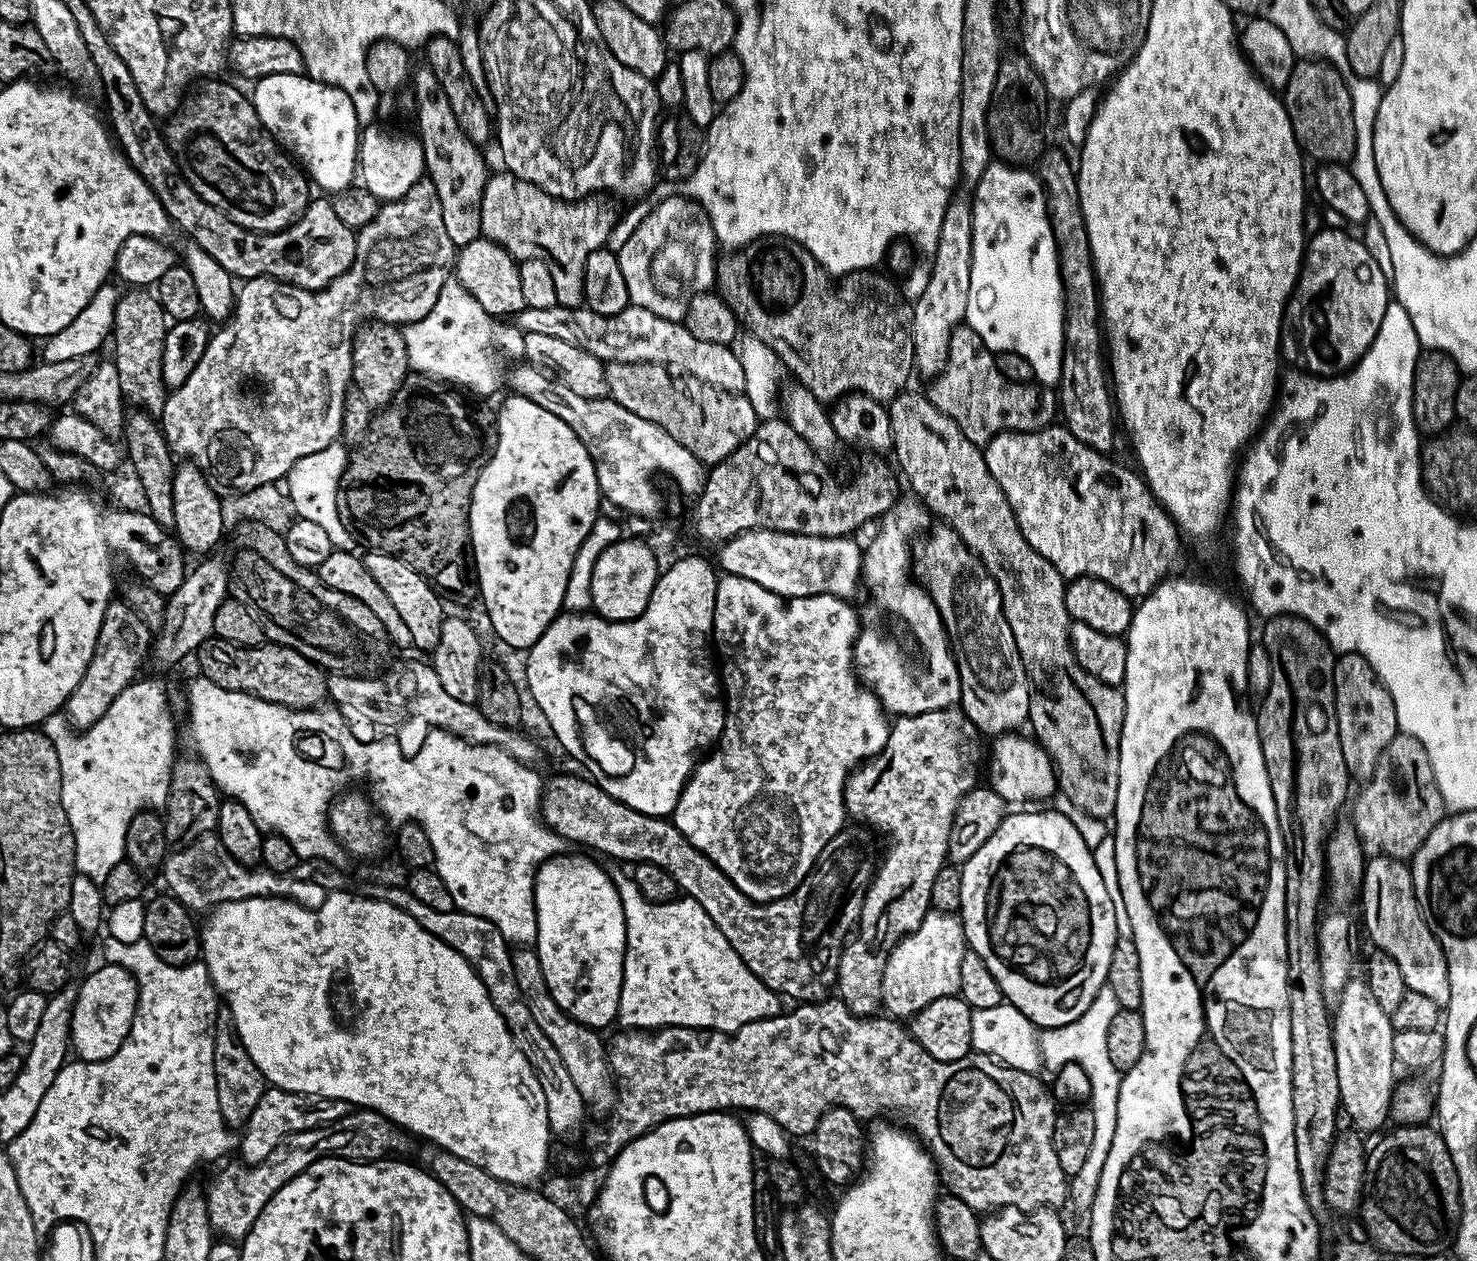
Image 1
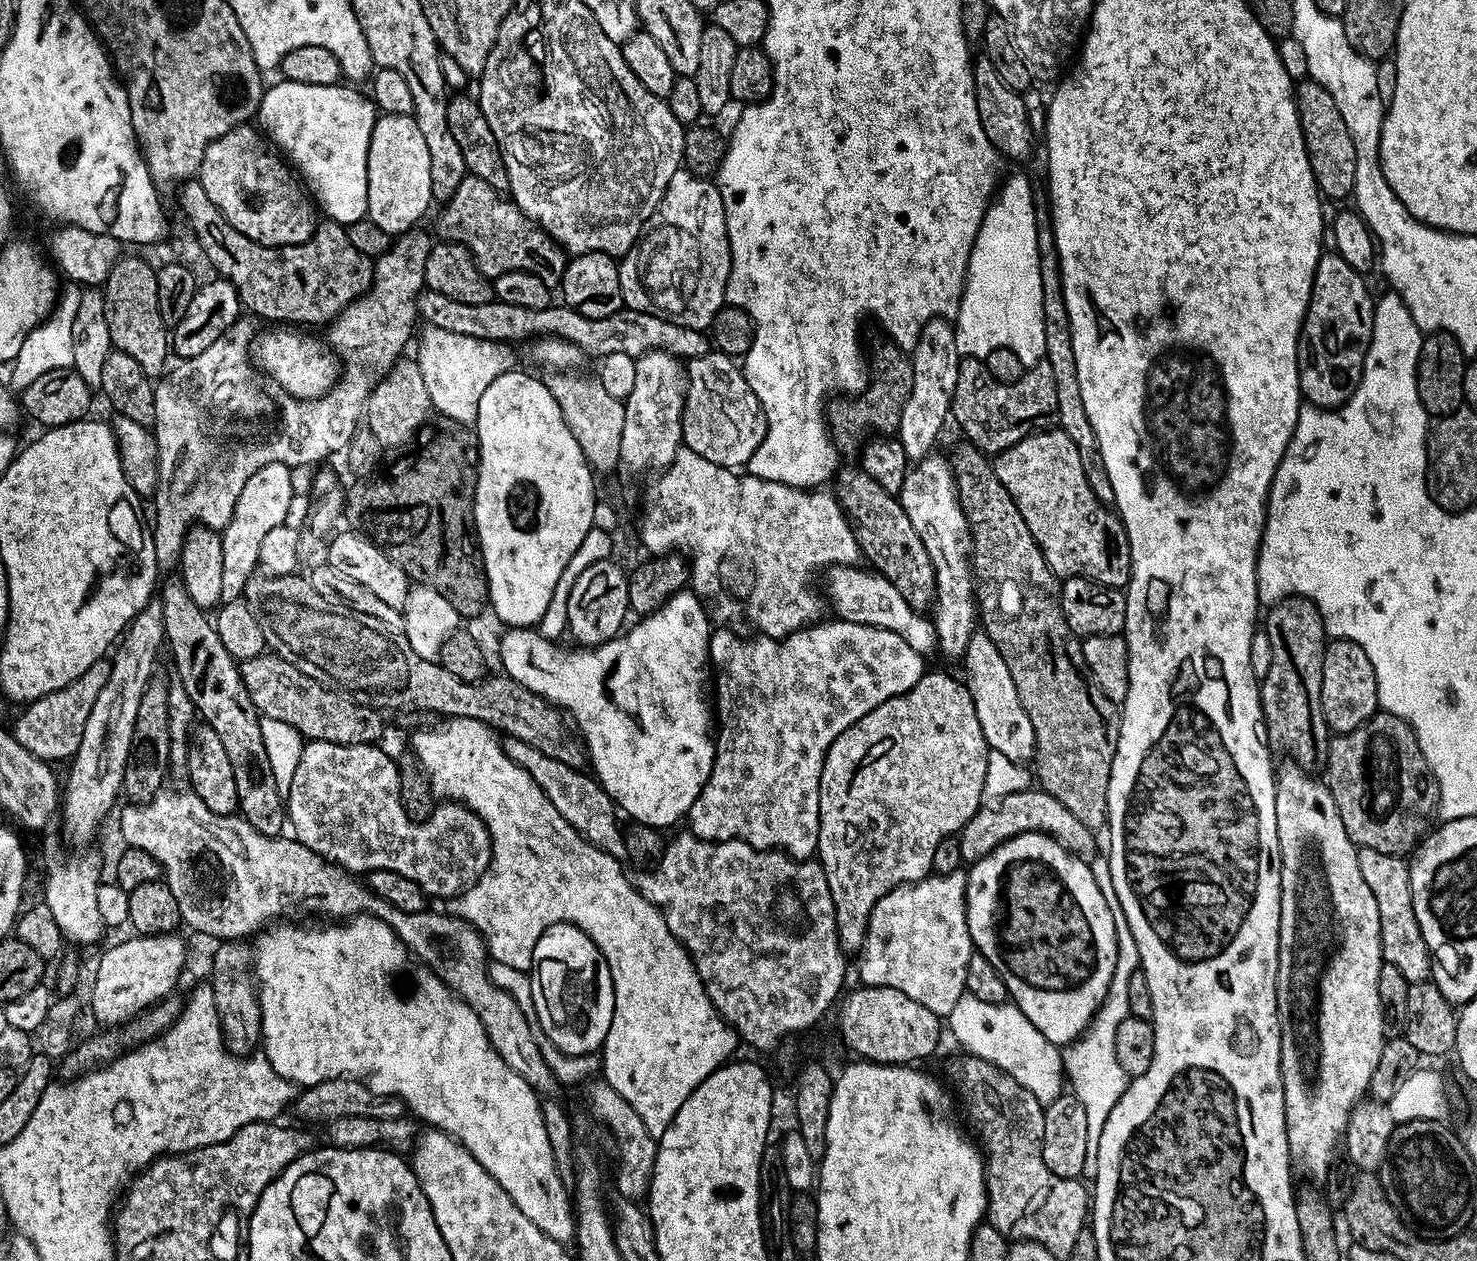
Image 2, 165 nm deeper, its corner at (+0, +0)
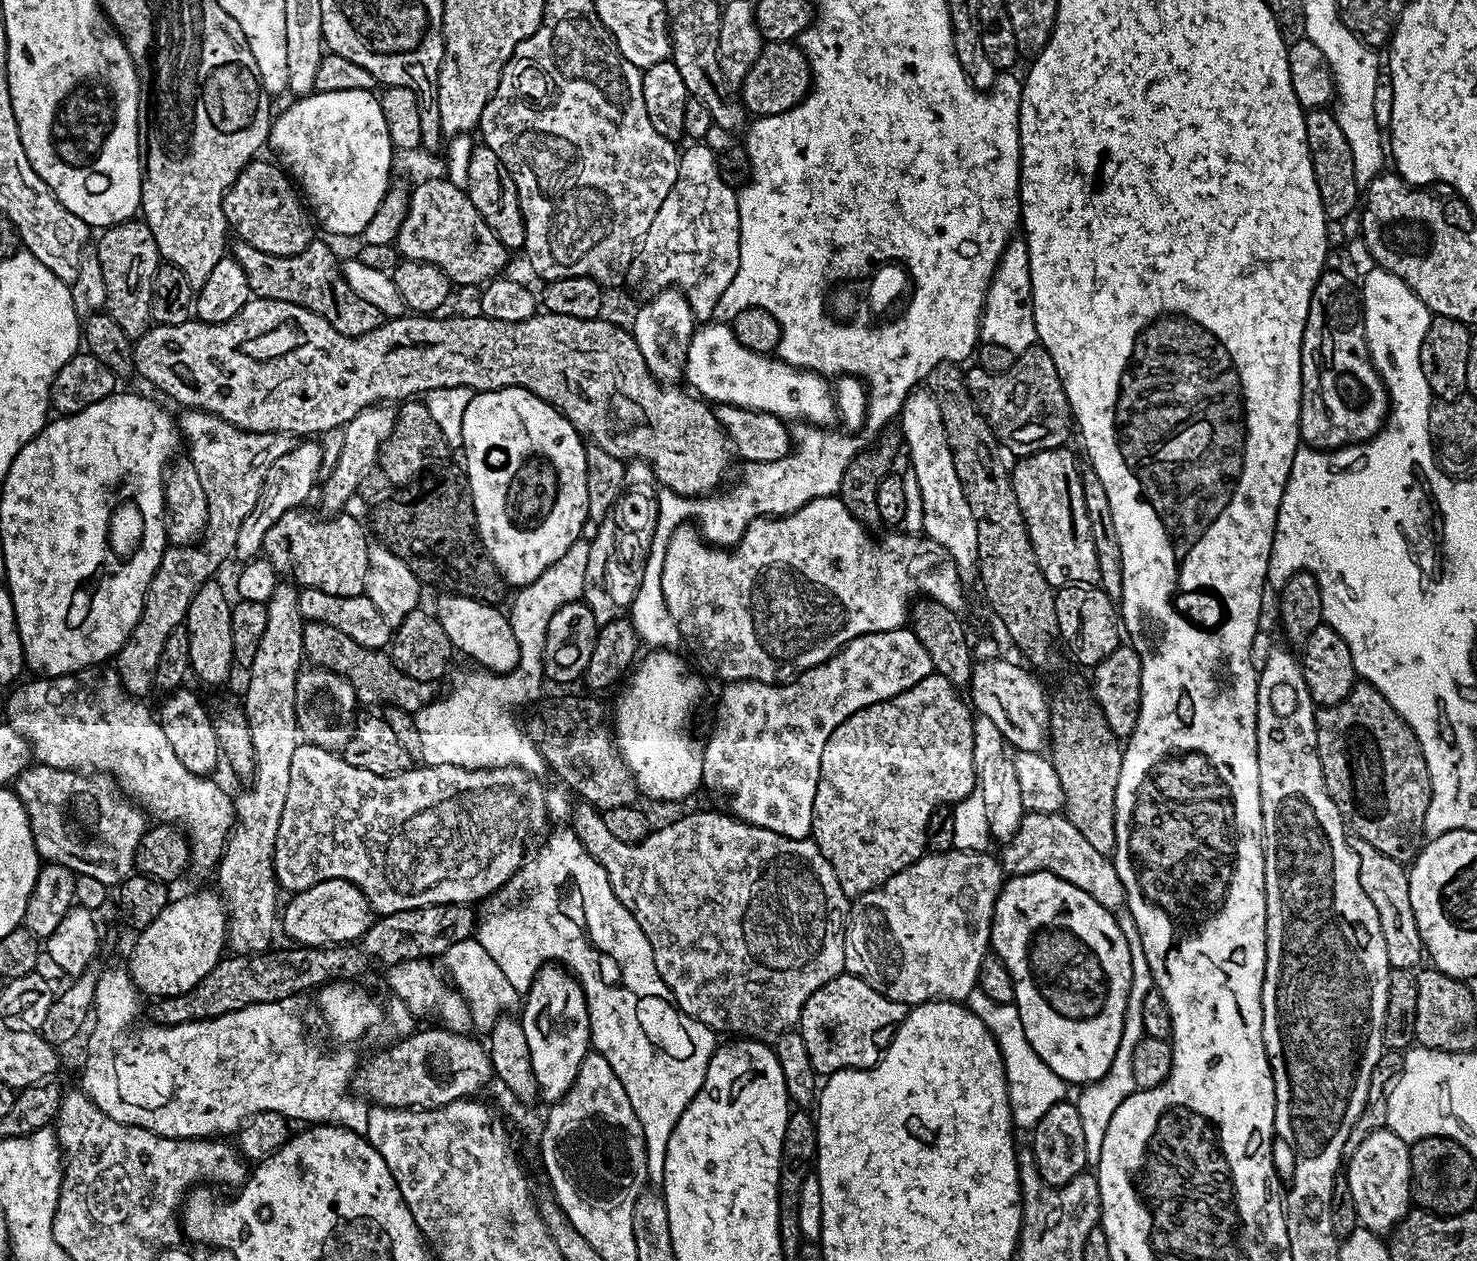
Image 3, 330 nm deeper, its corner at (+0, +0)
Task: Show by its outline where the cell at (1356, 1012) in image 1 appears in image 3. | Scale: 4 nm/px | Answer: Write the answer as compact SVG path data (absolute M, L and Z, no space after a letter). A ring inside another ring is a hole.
M1389 1130L1370 1134L1354 1154L1347 1157L1346 1181L1354 1198L1357 1218L1371 1233L1388 1234L1410 1211L1412 1199L1412 1163L1408 1157L1410 1148L1402 1138Z

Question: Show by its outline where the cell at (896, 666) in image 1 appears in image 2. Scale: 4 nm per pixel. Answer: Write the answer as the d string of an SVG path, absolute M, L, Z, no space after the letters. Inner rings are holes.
M935 458L923 461L922 467L916 466L909 471L906 482L899 494L899 501L905 508L906 514L919 527L922 542L933 562L936 571L936 596L934 601L934 623L936 626L936 639L939 651L948 656L963 657L966 646L970 642L972 633L977 631L976 600L972 597L972 584L974 585L974 569L970 563L970 529L968 519L960 508L958 493L956 491L956 477L953 476L951 467Z

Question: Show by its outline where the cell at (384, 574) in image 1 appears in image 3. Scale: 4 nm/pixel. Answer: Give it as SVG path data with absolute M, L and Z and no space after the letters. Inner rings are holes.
M295 510L282 514L281 518L279 518L278 522L274 523L274 526L267 530L265 536L264 547L262 549L263 555L269 560L269 562L276 567L277 573L286 575L285 577L292 578L292 575L296 575L294 577L295 583L297 585L306 587L306 588L317 588L318 590L322 590L326 594L334 594L335 596L363 596L365 595L367 586L368 586L368 550L370 547L370 540L367 540L364 537L364 528L359 524L358 521L355 520L354 517L348 516L349 514L336 514L331 518L324 518L328 520L319 520L318 517L315 516L312 512L304 512L305 510Z

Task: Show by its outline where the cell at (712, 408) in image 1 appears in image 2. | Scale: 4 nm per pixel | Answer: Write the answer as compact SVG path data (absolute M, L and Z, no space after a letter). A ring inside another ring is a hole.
M710 350L705 356L691 361L687 365L686 373L687 396L684 400L684 413L681 416L683 443L690 450L694 450L694 454L702 454L706 462L714 462L723 468L736 470L739 469L739 464L740 467L747 465L754 450L758 450L768 423L754 390L750 390L746 382L741 365L733 357Z

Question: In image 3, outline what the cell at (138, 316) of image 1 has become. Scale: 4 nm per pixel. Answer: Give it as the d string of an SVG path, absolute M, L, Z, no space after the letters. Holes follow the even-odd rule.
M133 218L125 220L122 224L114 224L111 228L103 229L99 233L100 240L95 241L98 262L102 262L102 278L106 278L106 298L104 303L109 316L122 326L124 333L130 338L139 338L148 331L153 323L152 311L150 310L150 294L152 293L152 279L160 269L162 257L158 246L154 242L154 234L150 226L143 219Z

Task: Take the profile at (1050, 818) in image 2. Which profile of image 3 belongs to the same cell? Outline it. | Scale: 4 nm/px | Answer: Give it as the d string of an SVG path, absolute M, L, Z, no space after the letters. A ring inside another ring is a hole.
M1029 812L1001 848L1004 849L998 852L998 859L1005 873L1021 876L1049 872L1078 886L1078 890L1086 890L1086 894L1103 908L1120 910L1125 907L1124 887L1116 873L1115 863L1109 857L1107 860L1097 845L1086 842L1086 838L1078 834L1078 826L1071 824L1067 815Z

